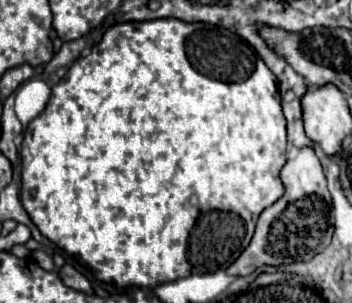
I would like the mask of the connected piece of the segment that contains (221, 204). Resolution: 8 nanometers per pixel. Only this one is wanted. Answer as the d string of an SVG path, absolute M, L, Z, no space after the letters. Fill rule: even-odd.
M154 19L144 23L116 23L86 59L78 59L64 79L52 87L46 109L28 123L22 141L22 205L44 237L68 255L82 259L94 275L118 287L158 287L194 273L226 269L248 247L258 215L284 195L280 169L286 163L286 119L274 73L254 47L224 27L204 27L178 19ZM102 261L134 261L132 269L102 269Z

